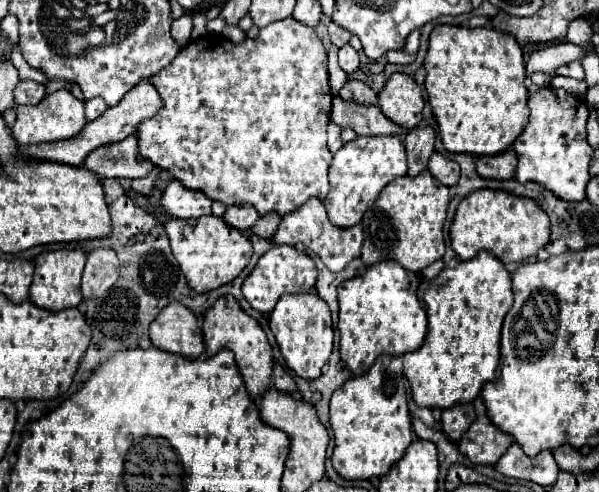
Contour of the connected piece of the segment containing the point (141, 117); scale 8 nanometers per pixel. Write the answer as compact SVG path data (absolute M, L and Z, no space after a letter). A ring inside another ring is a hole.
M142 78L122 100L118 106L108 108L100 118L88 122L84 126L84 130L80 134L76 134L74 138L68 140L60 140L60 142L48 142L48 144L32 144L32 146L20 146L20 150L30 156L30 158L40 158L40 160L50 160L50 162L60 162L60 164L72 164L72 166L82 166L84 158L96 150L98 146L110 144L110 142L118 142L124 140L130 134L136 134L136 128L140 126L140 122L154 118L154 114L158 114L160 106L164 106L162 98L158 96L156 86L150 84L150 78Z

